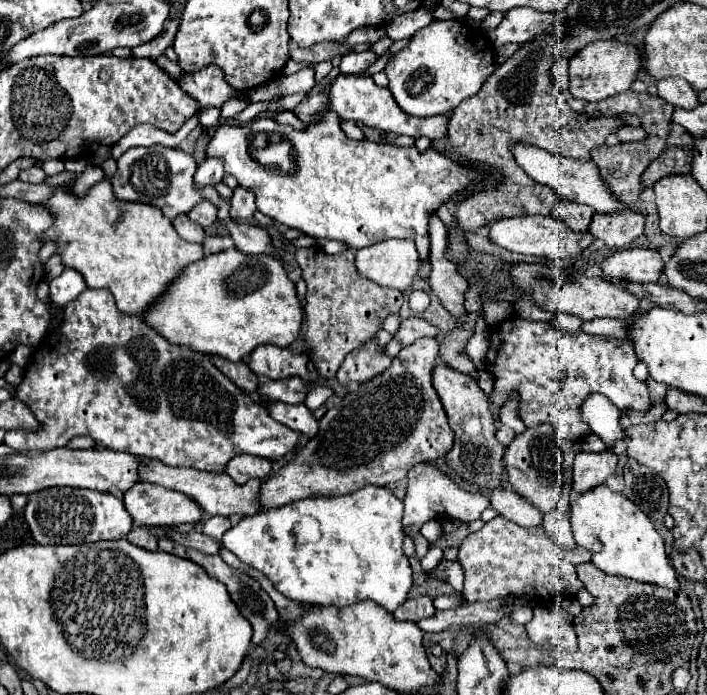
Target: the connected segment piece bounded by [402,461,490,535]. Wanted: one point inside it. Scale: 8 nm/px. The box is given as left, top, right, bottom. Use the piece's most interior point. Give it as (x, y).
(431, 493)

